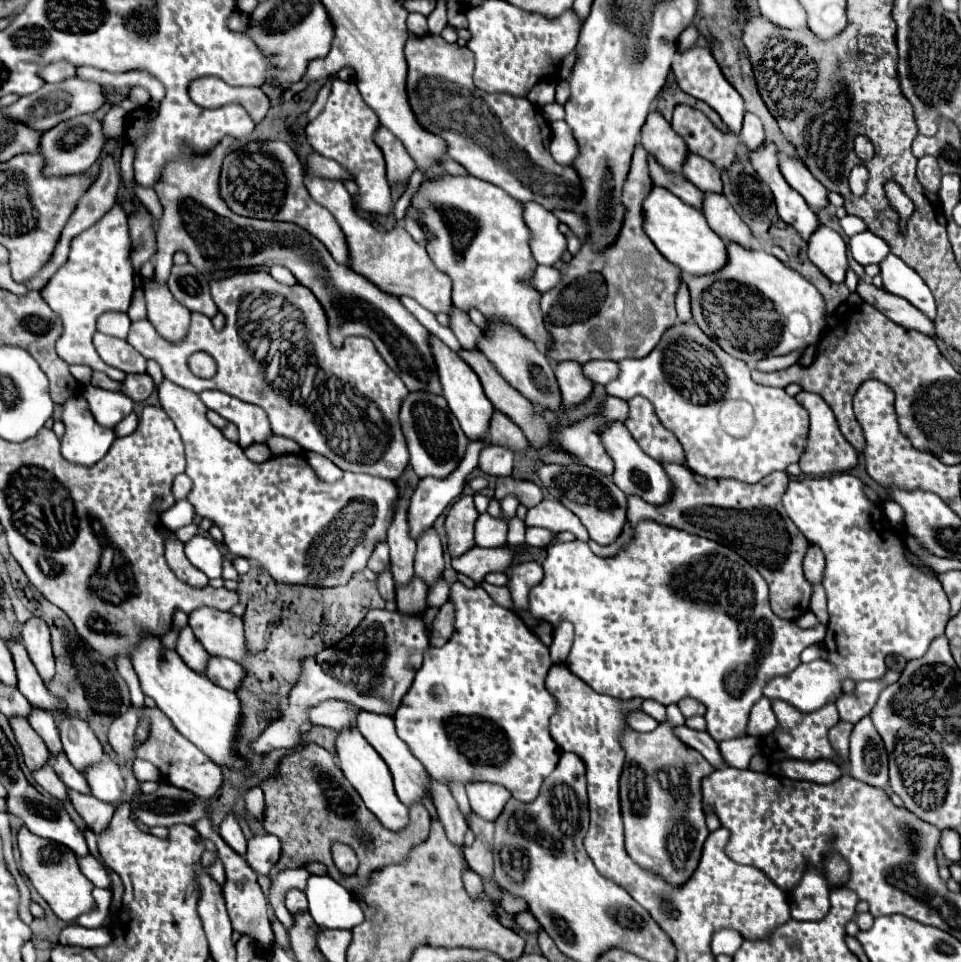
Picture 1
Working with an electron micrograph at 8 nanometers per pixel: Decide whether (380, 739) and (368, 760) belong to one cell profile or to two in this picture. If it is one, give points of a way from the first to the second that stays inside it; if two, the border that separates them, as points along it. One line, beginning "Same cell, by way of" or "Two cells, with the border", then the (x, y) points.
Two cells, with the border (361, 734), (364, 740), (367, 740), (368, 744), (371, 744), (372, 748), (375, 748), (375, 751), (381, 755), (382, 760), (387, 763), (387, 767)

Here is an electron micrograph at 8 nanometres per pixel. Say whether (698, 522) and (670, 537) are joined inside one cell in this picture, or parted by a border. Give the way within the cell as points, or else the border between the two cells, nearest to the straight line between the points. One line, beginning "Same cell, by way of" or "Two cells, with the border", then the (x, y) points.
Two cells, with the border (649, 520), (656, 521), (659, 525), (676, 527), (677, 529), (687, 531), (687, 533), (718, 542)

